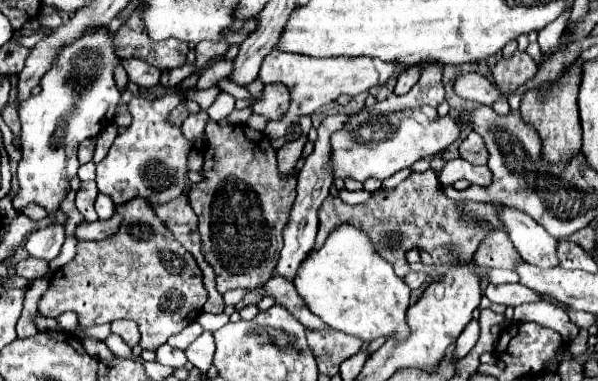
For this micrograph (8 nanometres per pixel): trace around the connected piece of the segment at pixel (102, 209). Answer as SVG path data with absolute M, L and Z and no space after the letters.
M98 195L96 199L96 213L98 213L98 219L110 219L114 215L114 203L110 201L110 197L106 195Z

